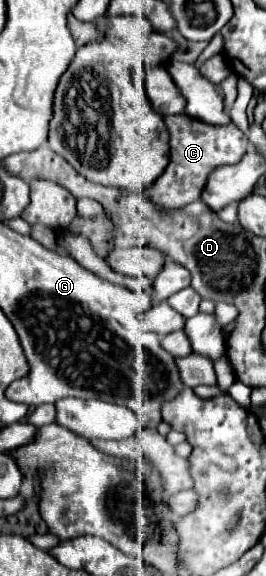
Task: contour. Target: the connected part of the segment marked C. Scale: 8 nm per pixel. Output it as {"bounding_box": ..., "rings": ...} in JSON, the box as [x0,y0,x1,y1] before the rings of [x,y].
{"bounding_box":[145,115,249,209],"rings":[[[165,115],[163,119],[171,137],[169,165],[165,173],[145,191],[145,195],[161,207],[177,209],[181,205],[187,205],[199,199],[205,187],[205,179],[215,167],[237,163],[245,155],[249,139],[235,123],[217,127],[217,125],[205,125],[201,121],[193,121],[187,115]]]}

